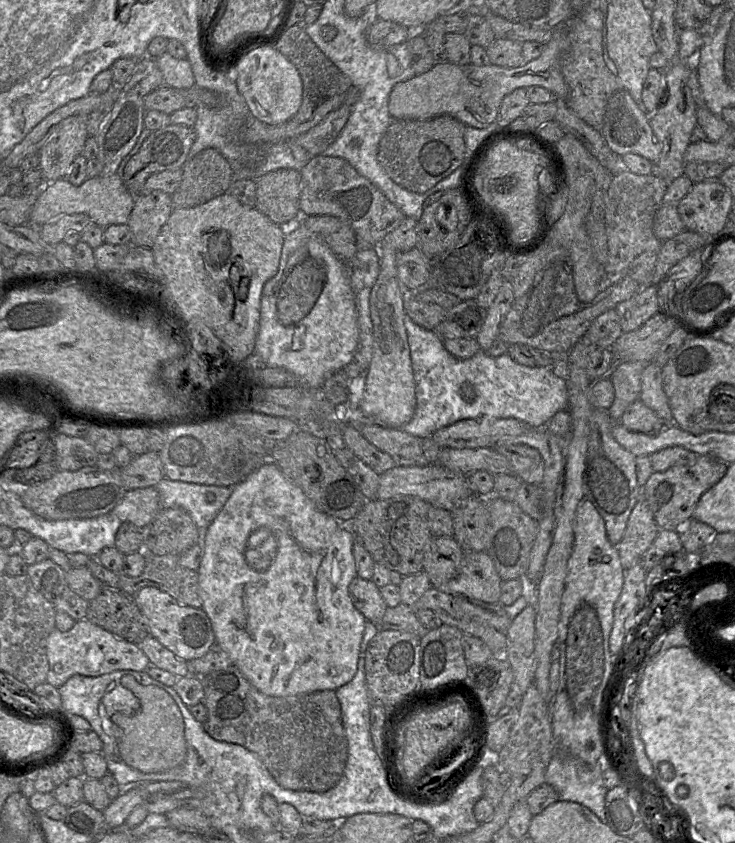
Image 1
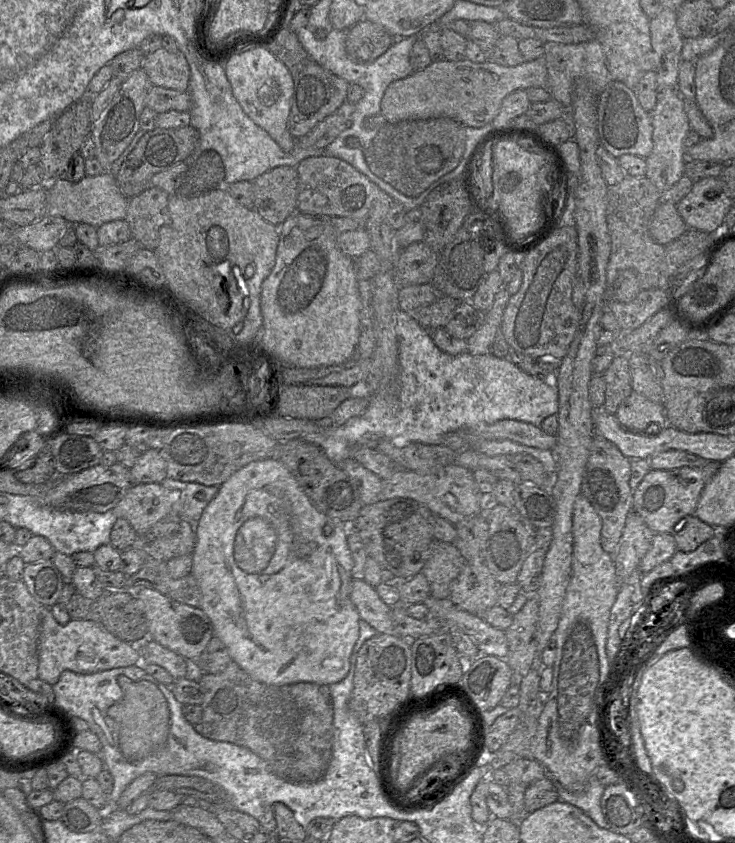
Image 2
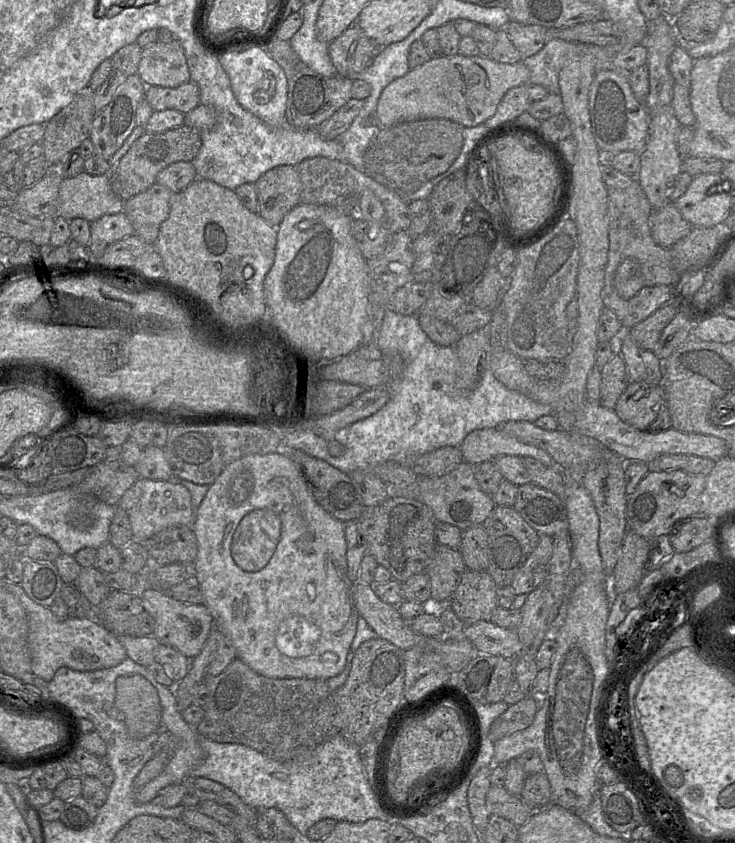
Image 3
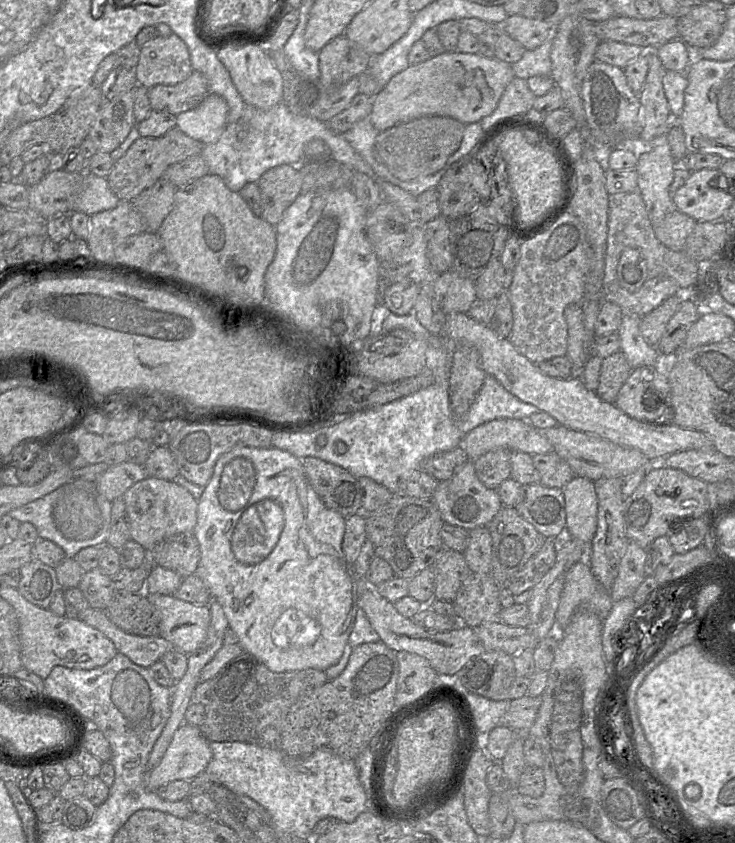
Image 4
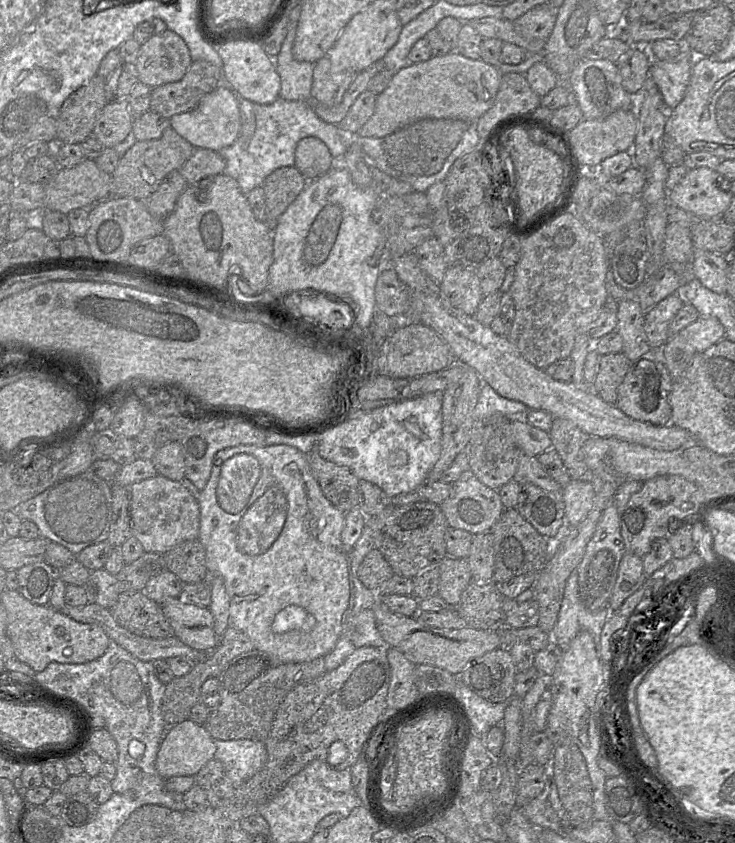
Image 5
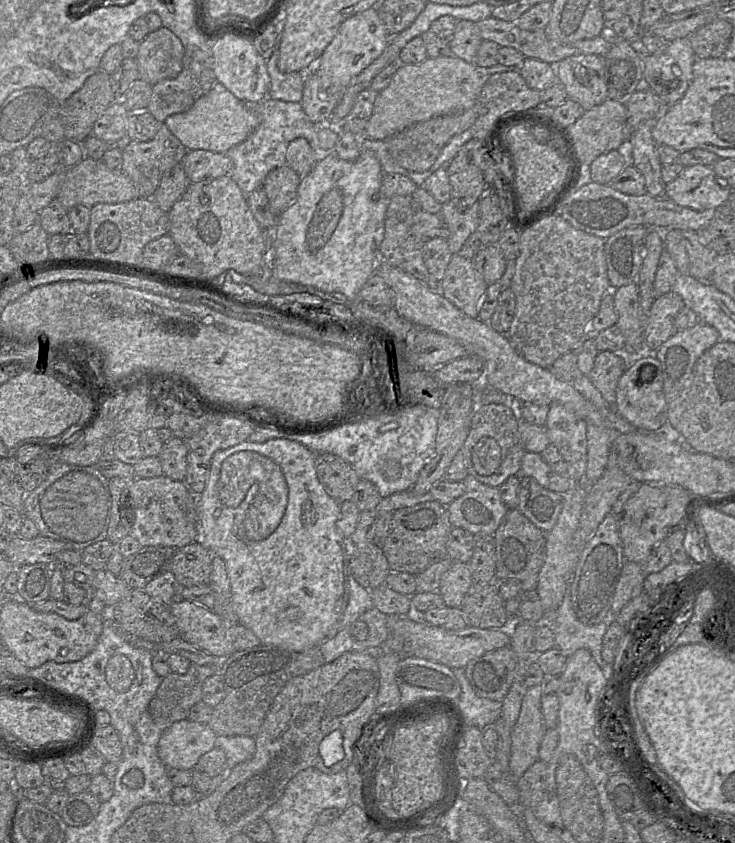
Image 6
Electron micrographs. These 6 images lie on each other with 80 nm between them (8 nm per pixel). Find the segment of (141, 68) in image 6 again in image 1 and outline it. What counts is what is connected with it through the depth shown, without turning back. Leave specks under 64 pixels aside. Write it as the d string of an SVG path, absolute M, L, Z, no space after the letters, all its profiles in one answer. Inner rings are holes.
M168 52L155 57L163 76L163 83L176 89L189 89L195 85L195 78L188 59L179 59Z

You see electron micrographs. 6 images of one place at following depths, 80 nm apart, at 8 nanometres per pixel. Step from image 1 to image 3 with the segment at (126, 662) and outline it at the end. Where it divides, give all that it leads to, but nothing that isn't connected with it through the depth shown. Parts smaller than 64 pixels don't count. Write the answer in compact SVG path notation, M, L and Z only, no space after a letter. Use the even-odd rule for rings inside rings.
M5 581L5 588L13 593L26 611L29 622L31 670L49 682L60 667L76 671L95 671L121 663L127 653L117 636L108 631L94 617L59 620L50 610L31 600L20 584Z

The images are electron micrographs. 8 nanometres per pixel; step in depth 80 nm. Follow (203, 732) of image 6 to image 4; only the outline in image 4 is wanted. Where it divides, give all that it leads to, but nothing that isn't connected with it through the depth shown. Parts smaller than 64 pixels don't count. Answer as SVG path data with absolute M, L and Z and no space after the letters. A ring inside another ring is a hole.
M183 723L174 733L171 743L159 764L147 773L147 789L157 791L159 787L175 780L192 780L204 772L213 756L209 741L199 727Z

